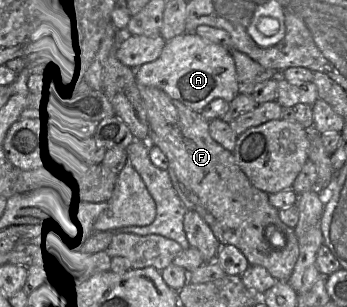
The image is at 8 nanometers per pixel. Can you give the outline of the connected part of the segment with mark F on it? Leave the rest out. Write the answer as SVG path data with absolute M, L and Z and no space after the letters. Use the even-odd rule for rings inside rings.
M140 85L140 92L152 130L152 140L161 141L169 146L175 186L189 208L202 213L213 226L221 244L235 245L244 254L250 266L262 266L277 282L288 282L299 255L298 238L294 229L280 220L279 210L269 202L269 194L253 186L237 164L233 152L222 147L210 136L209 121L204 119L200 112L188 108L158 88ZM269 225L277 226L278 230L286 235L285 248L273 249L278 247L279 243L276 241L271 241L273 247L269 246L269 241L265 238L265 228Z

